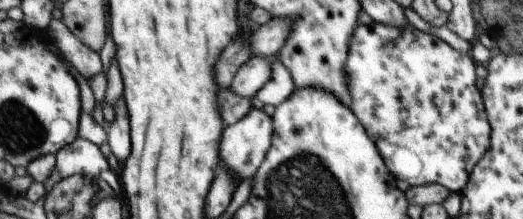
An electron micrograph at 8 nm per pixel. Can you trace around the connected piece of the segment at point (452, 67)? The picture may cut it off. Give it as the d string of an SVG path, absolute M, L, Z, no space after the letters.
M373 22L370 25L360 24L356 28L356 41L351 41L350 53L347 59L347 75L349 86L351 87L352 103L350 108L355 112L356 117L366 127L367 133L379 147L380 153L397 178L408 181L411 186L423 186L426 184L440 184L446 186L450 191L460 191L468 183L468 177L471 177L472 169L475 169L476 163L483 159L484 153L490 147L490 125L486 119L486 109L480 97L480 91L476 87L476 65L470 55L462 55L456 49L452 49L448 43L435 34L422 32L412 25L404 29L396 29L389 25L382 25L380 22Z

